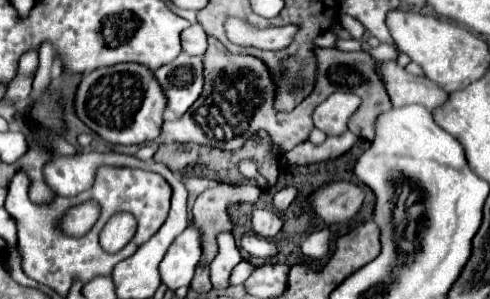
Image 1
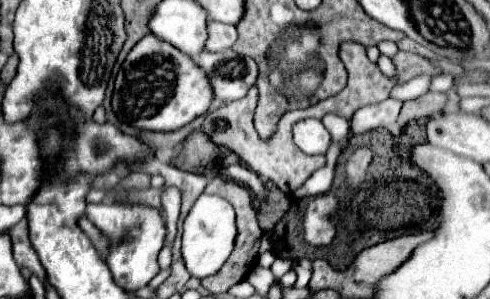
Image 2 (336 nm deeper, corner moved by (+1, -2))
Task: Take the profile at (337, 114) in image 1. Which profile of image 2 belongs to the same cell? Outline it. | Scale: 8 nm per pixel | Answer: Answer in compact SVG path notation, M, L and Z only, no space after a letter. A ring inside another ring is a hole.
M389 98L389 100L377 102L377 104L359 108L353 114L353 118L349 120L353 136L361 136L361 134L377 130L377 128L387 128L393 136L401 134L401 128L397 126L397 116L399 116L401 104L403 104L401 100Z

